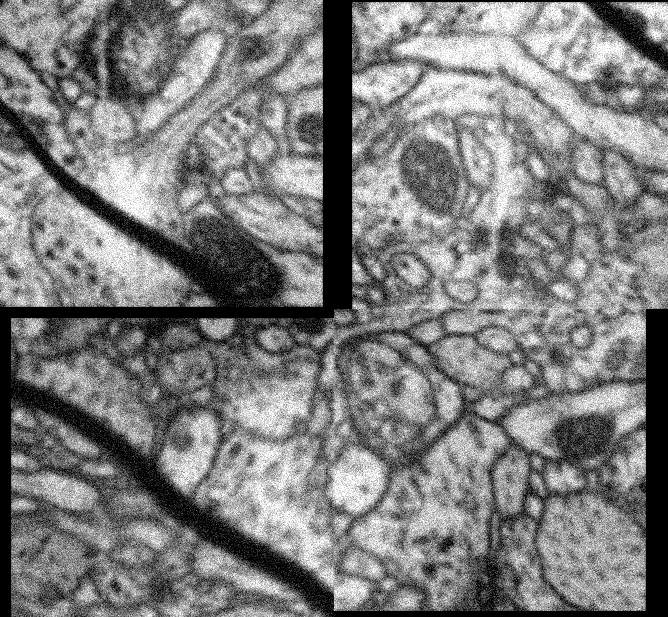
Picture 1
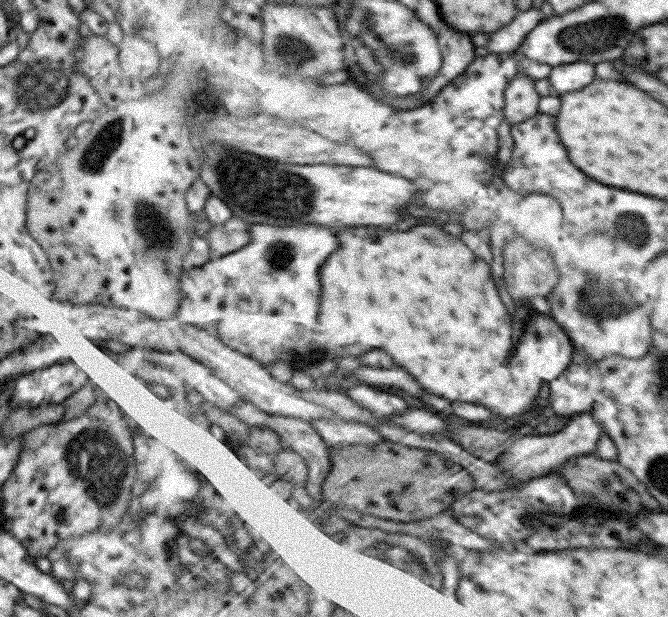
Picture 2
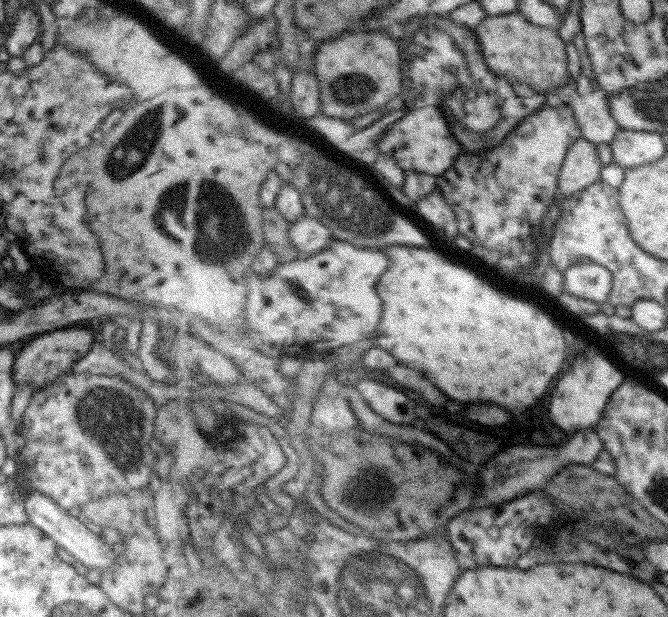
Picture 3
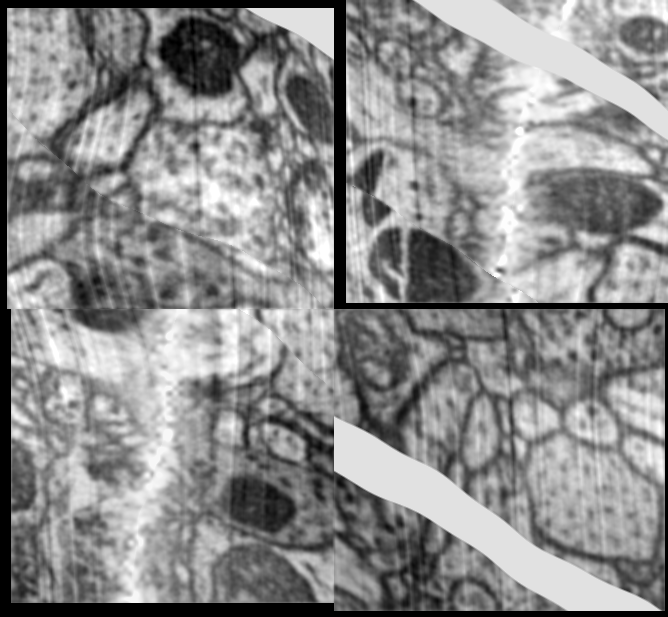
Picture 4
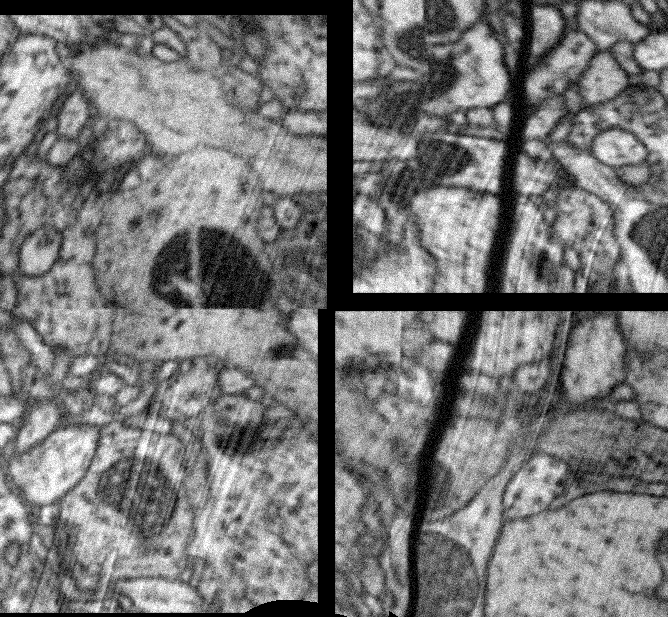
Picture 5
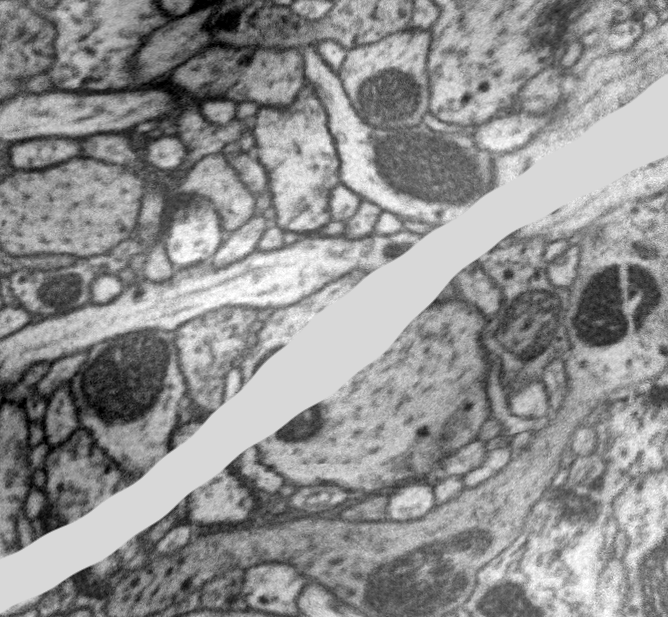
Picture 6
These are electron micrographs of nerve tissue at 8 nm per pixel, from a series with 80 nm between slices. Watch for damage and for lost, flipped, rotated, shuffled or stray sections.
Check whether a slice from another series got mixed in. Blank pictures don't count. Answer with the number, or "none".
none

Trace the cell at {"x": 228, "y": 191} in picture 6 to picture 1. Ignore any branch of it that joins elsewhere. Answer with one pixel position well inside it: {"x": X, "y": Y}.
{"x": 511, "y": 482}

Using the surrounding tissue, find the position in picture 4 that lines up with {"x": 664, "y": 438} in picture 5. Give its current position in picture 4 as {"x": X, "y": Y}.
{"x": 200, "y": 253}

